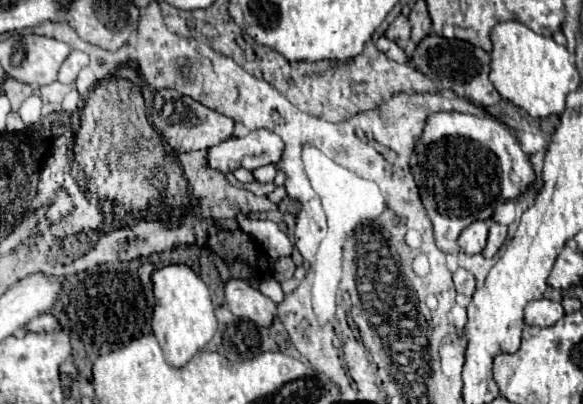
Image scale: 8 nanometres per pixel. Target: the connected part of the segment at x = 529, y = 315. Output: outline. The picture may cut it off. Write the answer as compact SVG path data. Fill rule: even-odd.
M549 298L533 300L525 308L525 324L529 326L553 326L559 318L563 318L563 306Z

